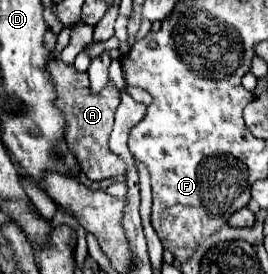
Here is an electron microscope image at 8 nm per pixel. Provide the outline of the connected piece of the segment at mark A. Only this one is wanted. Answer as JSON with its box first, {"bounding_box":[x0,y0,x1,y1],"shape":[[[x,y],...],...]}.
{"bounding_box":[47,59,125,181],"shape":[[[53,59],[47,65],[55,85],[55,105],[63,109],[63,117],[67,117],[67,145],[69,151],[81,163],[81,169],[89,181],[103,181],[125,173],[125,163],[109,151],[109,133],[113,129],[113,115],[119,105],[119,89],[113,81],[109,81],[99,93],[91,93],[87,73],[79,73],[73,65],[63,63],[61,59]]]}

